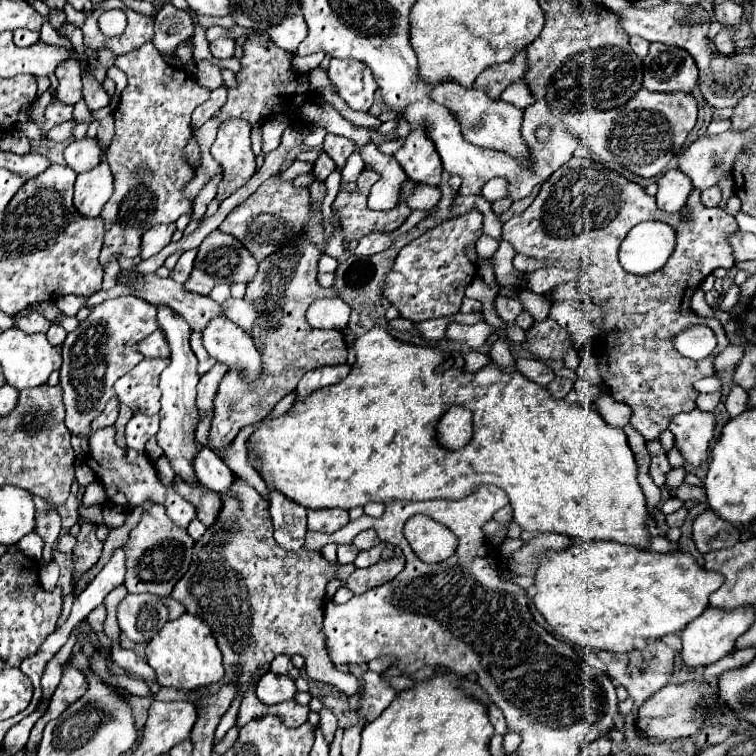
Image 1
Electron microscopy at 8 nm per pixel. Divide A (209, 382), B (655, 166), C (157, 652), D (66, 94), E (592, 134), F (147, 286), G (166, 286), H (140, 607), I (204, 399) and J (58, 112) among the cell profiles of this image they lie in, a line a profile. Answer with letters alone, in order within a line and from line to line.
A I
B E
C
D
F G
H
J

